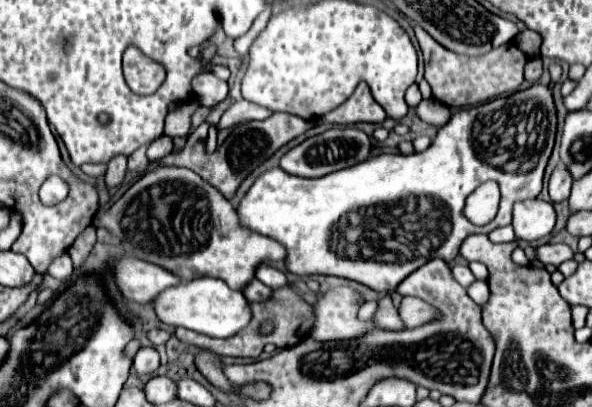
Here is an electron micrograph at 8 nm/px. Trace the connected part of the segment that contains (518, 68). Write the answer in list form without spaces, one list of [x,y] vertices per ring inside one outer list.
[[[414,25],[414,33],[424,53],[424,63],[426,63],[424,79],[430,83],[434,99],[448,107],[464,107],[464,105],[474,105],[500,95],[510,95],[516,89],[520,89],[524,81],[524,65],[528,61],[528,55],[516,43],[506,43],[490,51],[482,59],[472,59],[472,57],[464,57],[448,51],[438,41],[434,41],[420,25]]]

